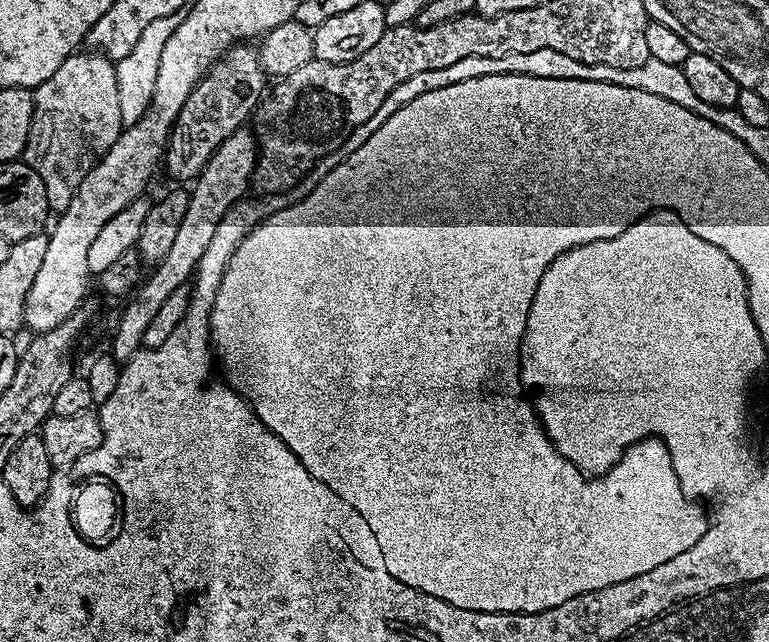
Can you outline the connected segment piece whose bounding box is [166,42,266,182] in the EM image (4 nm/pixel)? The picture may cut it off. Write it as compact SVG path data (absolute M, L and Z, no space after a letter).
M247 43L236 44L225 56L213 62L212 69L196 83L186 98L168 138L166 168L168 164L168 172L174 179L195 181L224 141L245 127L244 119L247 116L249 119L265 99L264 80L266 73L260 53Z

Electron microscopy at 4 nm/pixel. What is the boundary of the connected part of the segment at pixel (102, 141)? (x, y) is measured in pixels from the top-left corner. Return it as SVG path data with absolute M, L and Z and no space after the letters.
M95 50L77 51L34 89L32 101L34 114L22 160L42 178L48 207L59 214L125 127L117 65Z

